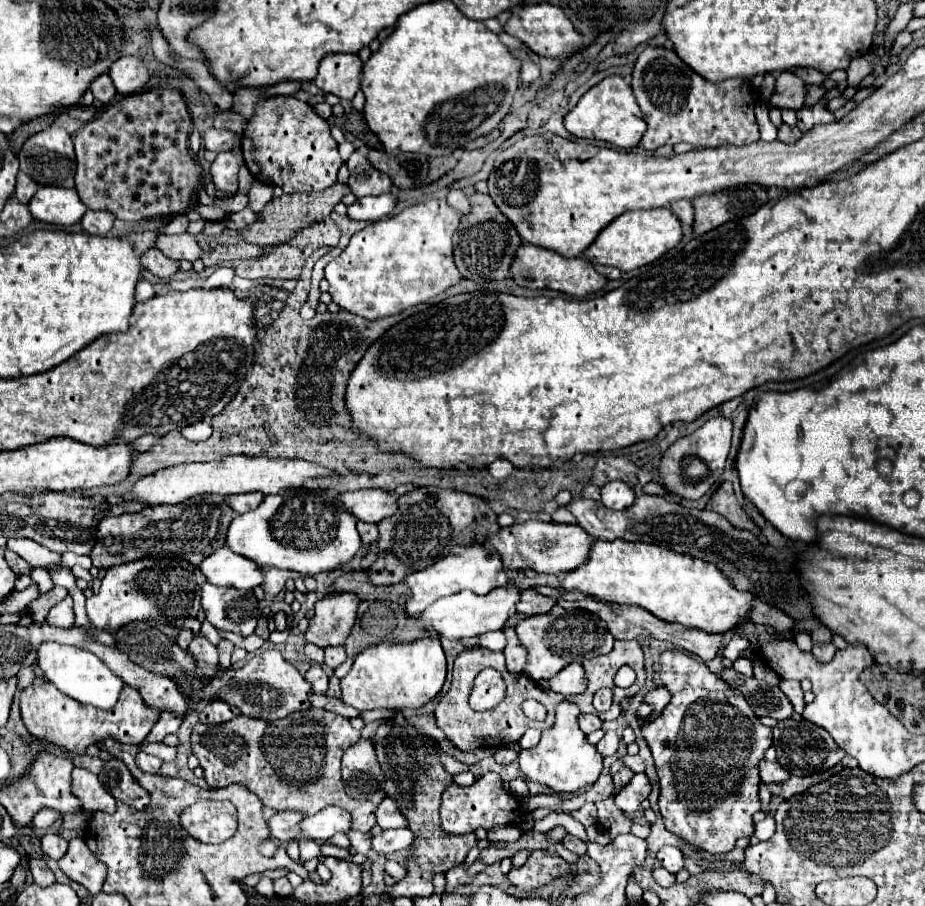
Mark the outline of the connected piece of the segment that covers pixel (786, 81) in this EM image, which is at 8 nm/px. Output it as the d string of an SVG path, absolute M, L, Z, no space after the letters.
M781 72L775 82L775 92L769 98L771 108L799 110L805 104L805 82L791 72Z

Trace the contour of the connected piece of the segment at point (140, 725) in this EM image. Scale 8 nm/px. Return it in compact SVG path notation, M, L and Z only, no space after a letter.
M45 682L43 686L33 684L21 692L21 716L25 728L35 738L53 742L73 754L85 754L85 748L89 744L97 744L105 738L113 738L121 744L141 744L157 724L161 714L163 710L145 706L141 694L137 694L137 690L131 686L121 690L121 698L117 700L117 706L113 706L113 710L101 710L89 704L81 704L67 694L61 694L51 682Z

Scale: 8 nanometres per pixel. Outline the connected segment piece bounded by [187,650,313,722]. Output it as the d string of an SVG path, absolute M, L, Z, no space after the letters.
M265 650L257 656L253 656L243 668L219 670L217 676L211 682L207 682L205 686L201 684L199 678L193 678L191 690L187 692L189 698L199 696L203 700L203 698L213 696L217 700L225 700L225 702L241 708L241 712L245 716L261 718L267 722L285 718L285 716L293 714L295 710L311 708L309 694L313 694L313 688L309 686L309 682L299 674L299 670L295 666L291 666L289 662L283 660L279 650Z

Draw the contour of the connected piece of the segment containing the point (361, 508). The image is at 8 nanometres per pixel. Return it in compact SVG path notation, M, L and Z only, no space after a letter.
M369 488L339 494L339 500L357 520L379 524L383 518L389 518L397 512L397 496L387 490Z

